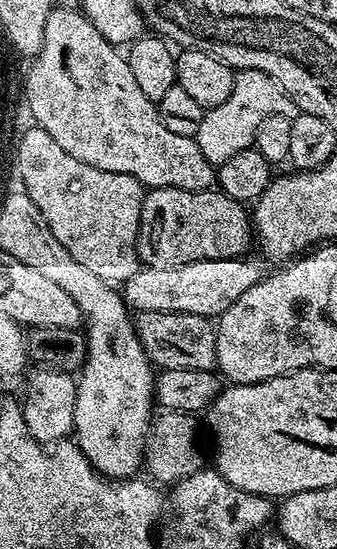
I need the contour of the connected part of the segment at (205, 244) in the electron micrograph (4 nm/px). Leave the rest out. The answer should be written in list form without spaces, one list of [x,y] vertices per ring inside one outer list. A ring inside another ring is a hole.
[[[170,187],[145,192],[136,240],[141,266],[161,269],[206,259],[243,258],[253,241],[254,225],[249,210],[222,192],[200,189],[195,193]]]

